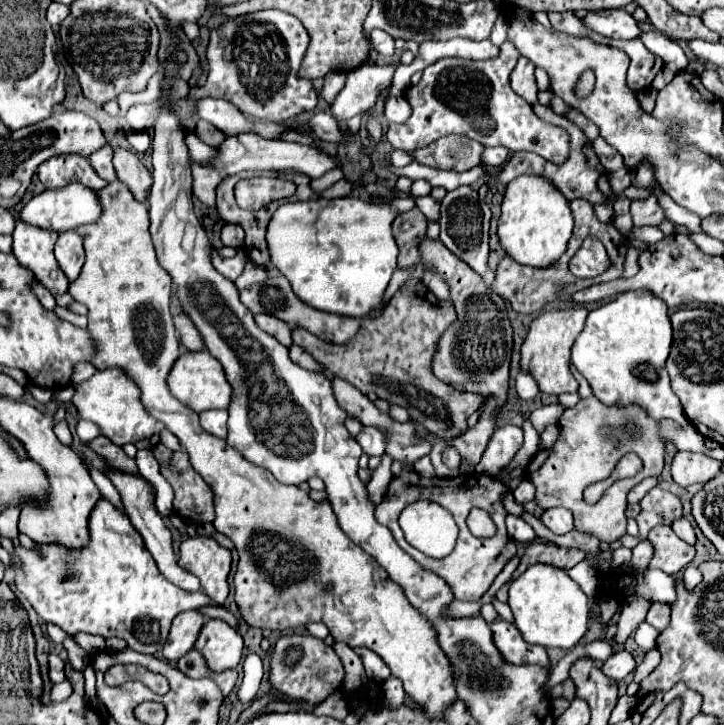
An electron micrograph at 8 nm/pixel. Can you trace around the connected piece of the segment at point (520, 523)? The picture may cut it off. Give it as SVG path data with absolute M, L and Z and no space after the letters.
M507 515L505 517L505 525L507 525L507 535L513 539L513 541L521 541L521 543L529 543L535 539L535 531L531 529L529 523L525 523L521 517L515 517L515 515Z

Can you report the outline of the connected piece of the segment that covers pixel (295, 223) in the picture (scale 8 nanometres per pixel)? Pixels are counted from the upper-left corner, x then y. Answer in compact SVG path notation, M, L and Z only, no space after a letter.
M341 197L341 199L319 199L319 201L297 201L297 203L283 203L267 229L267 241L269 241L269 253L273 265L289 279L295 295L327 313L343 315L343 317L367 317L373 311L385 309L385 289L387 283L397 269L397 245L391 235L391 223L393 219L415 207L413 199L385 199L381 203L371 203L355 197Z

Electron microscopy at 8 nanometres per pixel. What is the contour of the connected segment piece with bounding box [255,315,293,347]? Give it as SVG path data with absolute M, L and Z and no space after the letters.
M255 315L255 321L257 321L257 325L265 331L265 333L269 333L271 337L275 337L279 343L283 343L285 347L289 347L293 341L291 341L291 327L285 323L285 321L281 321L281 319L277 319L277 317L271 317L271 315Z

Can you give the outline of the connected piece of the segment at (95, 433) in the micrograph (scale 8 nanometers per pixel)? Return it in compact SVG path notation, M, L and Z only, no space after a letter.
M79 421L77 425L77 435L83 439L83 441L93 441L95 437L101 437L101 429L91 423L91 421Z

